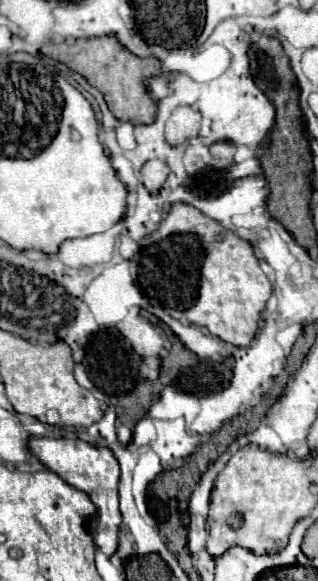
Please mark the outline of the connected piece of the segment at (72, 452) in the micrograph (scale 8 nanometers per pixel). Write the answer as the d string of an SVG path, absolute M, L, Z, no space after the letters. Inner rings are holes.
M30 438L32 454L60 478L64 478L70 486L86 492L98 508L98 514L92 522L94 526L94 542L106 554L112 556L118 550L118 528L122 524L122 514L118 508L118 480L120 466L112 450L92 446L84 440L68 438Z

